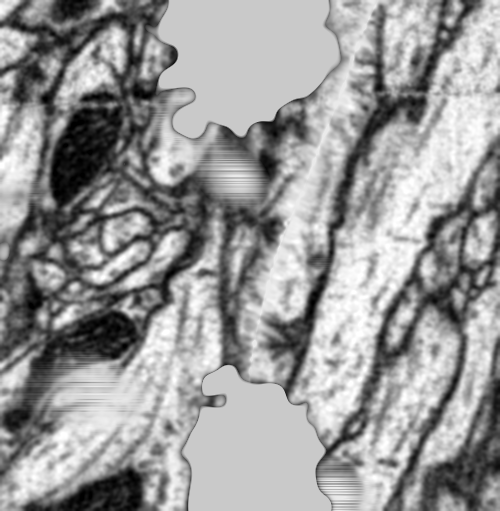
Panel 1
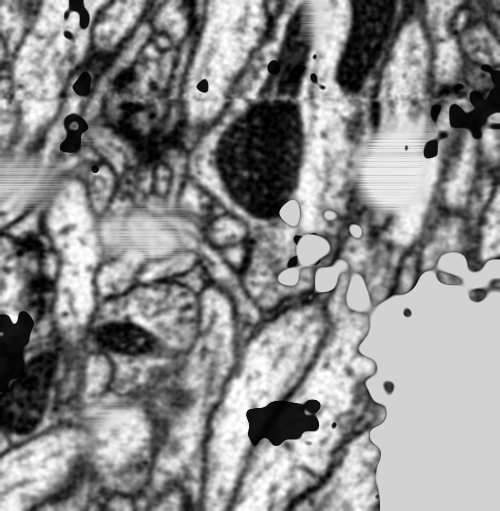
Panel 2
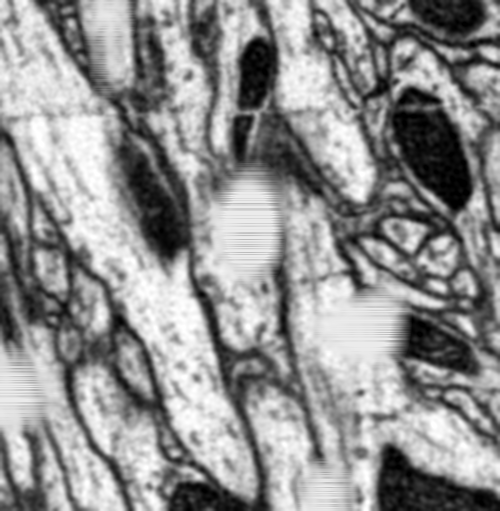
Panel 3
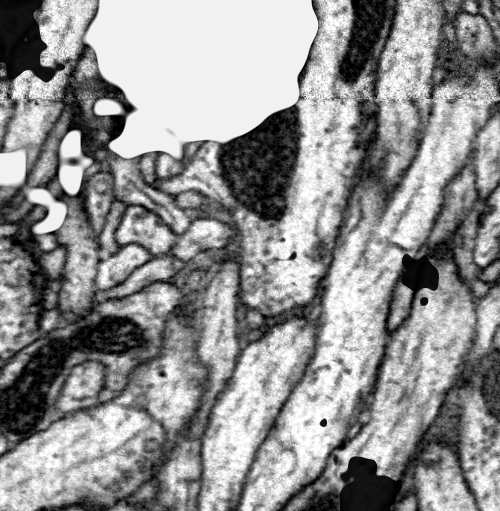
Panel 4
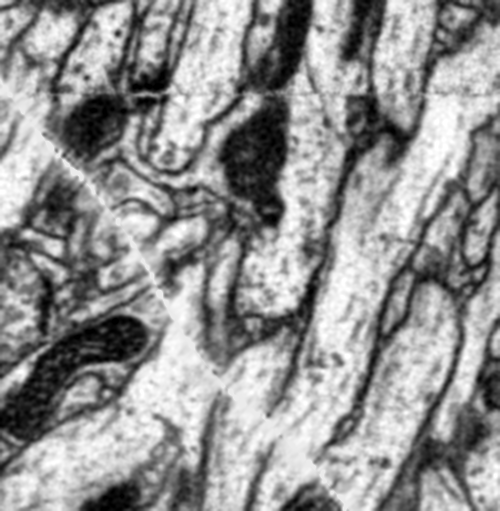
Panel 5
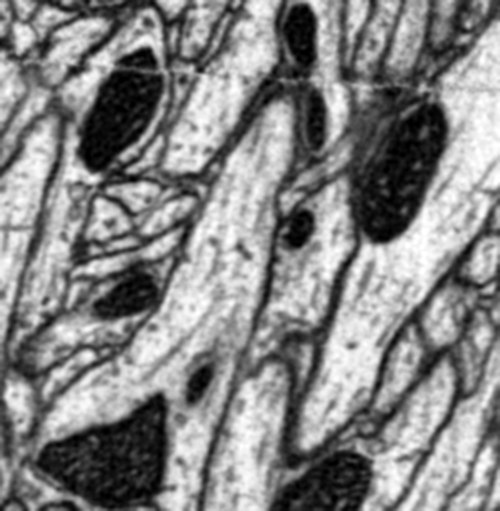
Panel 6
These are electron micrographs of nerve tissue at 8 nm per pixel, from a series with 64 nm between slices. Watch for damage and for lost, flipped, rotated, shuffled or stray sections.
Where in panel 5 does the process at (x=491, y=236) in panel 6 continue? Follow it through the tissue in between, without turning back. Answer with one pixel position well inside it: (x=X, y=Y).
(x=483, y=220)

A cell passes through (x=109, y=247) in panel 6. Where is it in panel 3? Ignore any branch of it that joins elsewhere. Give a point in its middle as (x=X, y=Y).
(x=434, y=285)

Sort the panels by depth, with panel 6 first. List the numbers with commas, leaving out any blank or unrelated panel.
6, 3, 1, 5, 4, 2

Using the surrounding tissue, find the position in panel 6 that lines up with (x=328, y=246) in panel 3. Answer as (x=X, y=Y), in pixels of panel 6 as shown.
(x=222, y=211)

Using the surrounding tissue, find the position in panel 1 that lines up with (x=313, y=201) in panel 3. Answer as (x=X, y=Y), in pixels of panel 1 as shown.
(x=204, y=196)

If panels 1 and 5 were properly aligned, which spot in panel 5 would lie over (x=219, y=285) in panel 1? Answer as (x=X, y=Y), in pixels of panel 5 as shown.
(x=216, y=274)

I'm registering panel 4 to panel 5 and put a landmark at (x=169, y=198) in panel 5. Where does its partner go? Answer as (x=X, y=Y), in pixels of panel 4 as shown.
(x=174, y=203)

